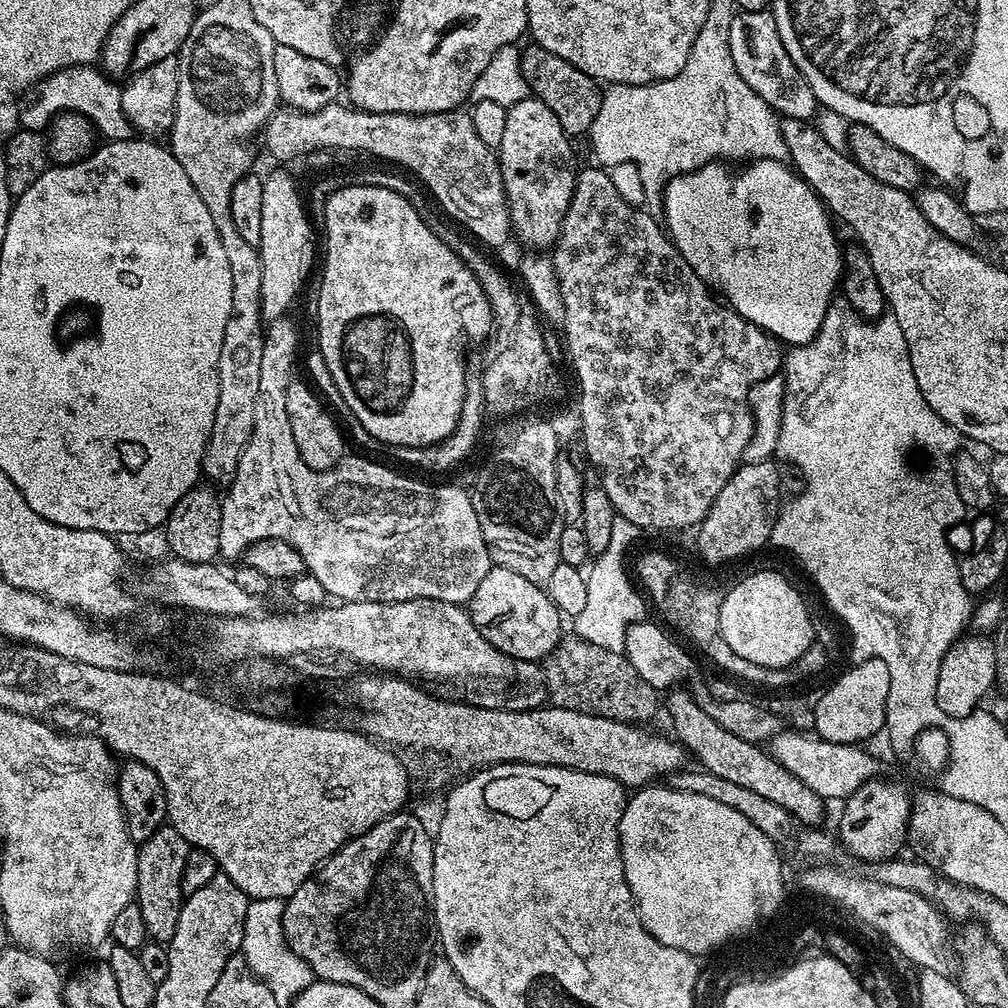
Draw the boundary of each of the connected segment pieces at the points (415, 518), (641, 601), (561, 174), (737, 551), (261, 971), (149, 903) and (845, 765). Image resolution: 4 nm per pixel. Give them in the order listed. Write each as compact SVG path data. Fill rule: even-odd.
M279 316L276 320L267 325L264 345L262 346L262 371L258 373L258 398L254 410L254 422L252 437L245 446L241 461L238 462L237 472L234 474L231 483L227 485L228 497L225 495L221 506L221 534L219 535L219 555L228 560L239 561L247 552L248 547L262 538L282 538L293 542L300 540L324 540L324 579L325 590L337 601L357 600L358 602L406 602L407 600L441 600L447 604L457 606L467 605L471 600L474 590L478 590L482 578L494 567L492 555L488 553L486 542L482 538L482 526L478 522L478 514L474 514L472 497L467 491L455 488L452 484L423 484L420 480L411 480L408 476L399 476L391 472L384 464L375 464L372 460L363 460L360 456L349 455L341 459L339 464L333 468L327 468L324 472L314 470L302 462L298 454L298 446L294 442L294 433L290 431L290 418L286 414L286 390L291 386L296 368L296 351L300 348L300 332L296 324L288 316Z
M615 515L612 524L612 535L608 548L595 557L591 563L590 572L587 571L586 605L582 612L574 618L575 635L580 639L596 645L604 651L617 652L624 650L627 629L645 619L646 602L639 589L630 584L630 578L624 568L624 556L632 542L642 536L642 530L626 517Z
M529 98L508 109L498 159L512 231L515 239L520 239L528 250L551 249L560 238L578 175L571 143L573 141L545 102Z
M771 459L754 464L741 463L726 486L722 486L722 494L714 498L714 506L710 506L706 518L695 533L700 556L706 563L724 564L727 560L748 556L771 541L772 527L782 507L780 472L772 464Z
M266 898L252 900L246 910L244 933L240 952L244 961L254 970L254 974L274 994L274 1002L282 1006L291 1005L292 1001L306 986L314 983L312 968L292 948L289 937L284 935L285 901Z
M170 826L159 828L149 840L139 845L136 854L138 886L135 903L140 905L146 930L153 941L167 942L171 940L174 930L178 930L180 906L186 899L182 890L182 870L189 851L186 838L182 838L182 834Z
M780 730L770 741L772 757L790 774L802 778L810 790L824 797L825 801L843 802L856 793L868 780L877 775L876 760L863 747L854 744L839 744L824 740L821 736L795 730Z

